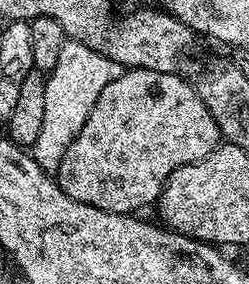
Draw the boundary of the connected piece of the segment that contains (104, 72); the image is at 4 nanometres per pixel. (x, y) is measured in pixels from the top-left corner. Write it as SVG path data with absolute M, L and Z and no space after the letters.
M67 40L56 59L56 68L45 75L44 88L44 125L40 137L32 147L36 164L48 172L56 172L60 168L60 160L64 160L64 152L68 152L68 144L76 140L80 128L84 128L84 120L92 112L96 100L100 100L100 92L112 84L124 73L124 67L111 58L105 58L83 42Z

